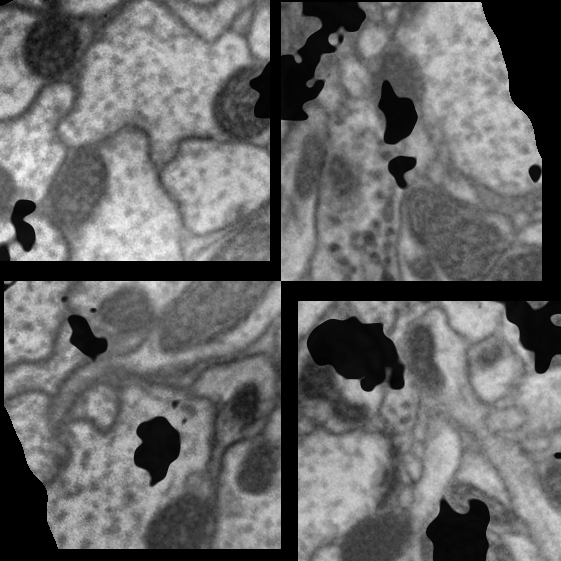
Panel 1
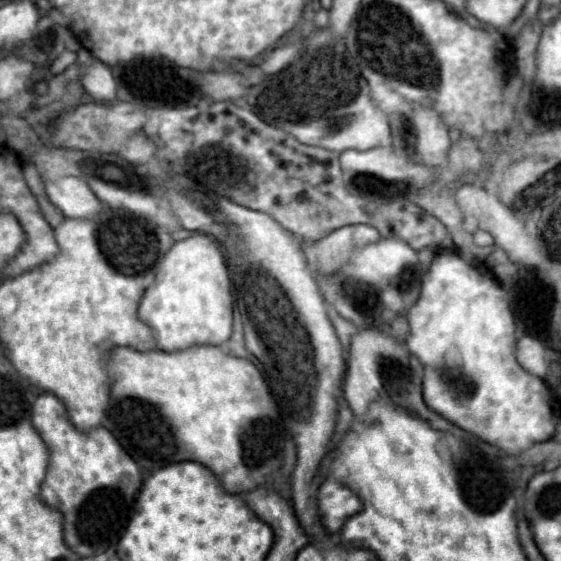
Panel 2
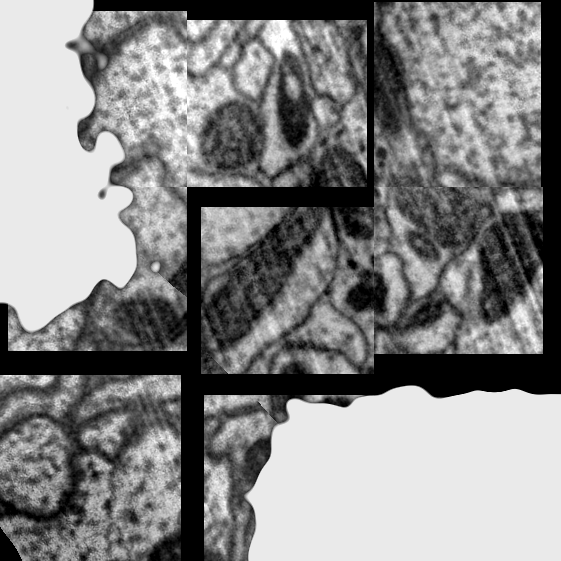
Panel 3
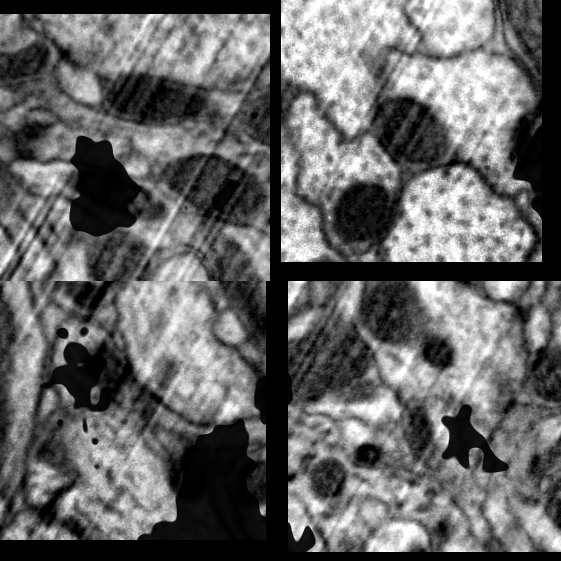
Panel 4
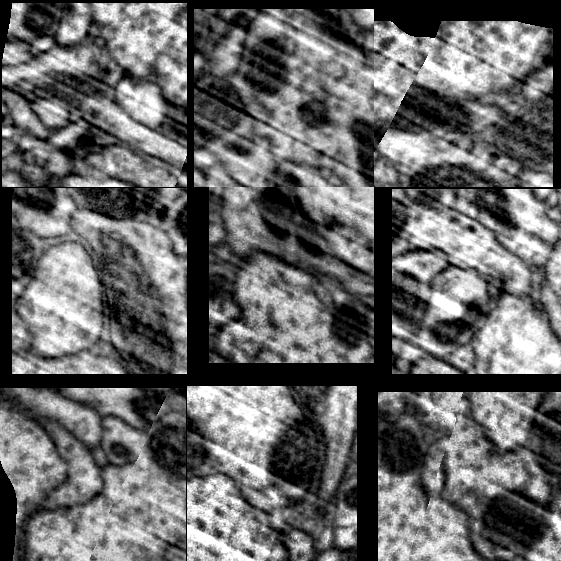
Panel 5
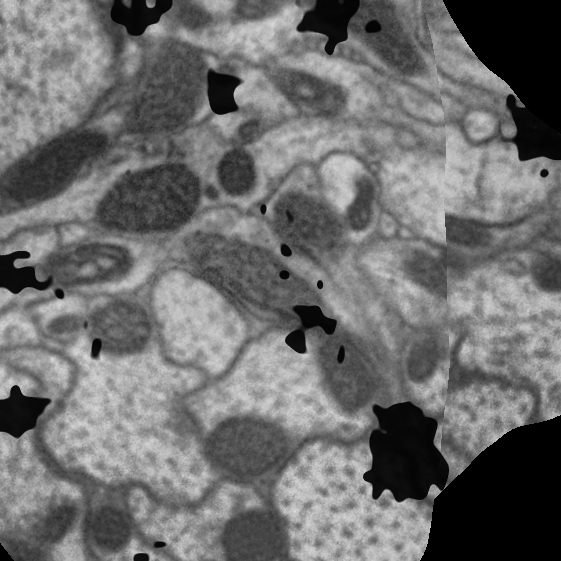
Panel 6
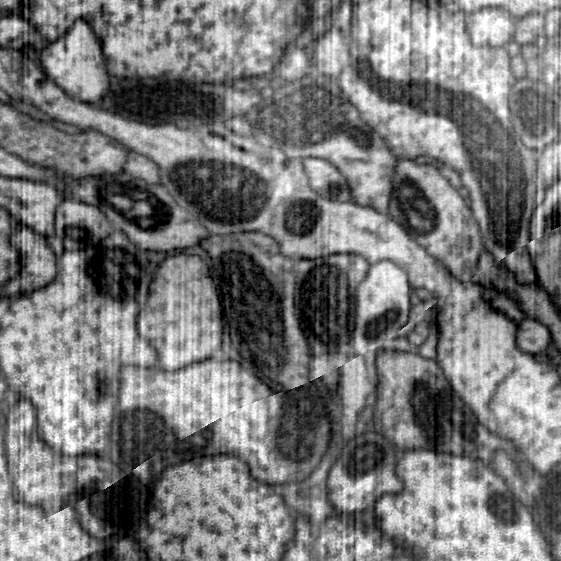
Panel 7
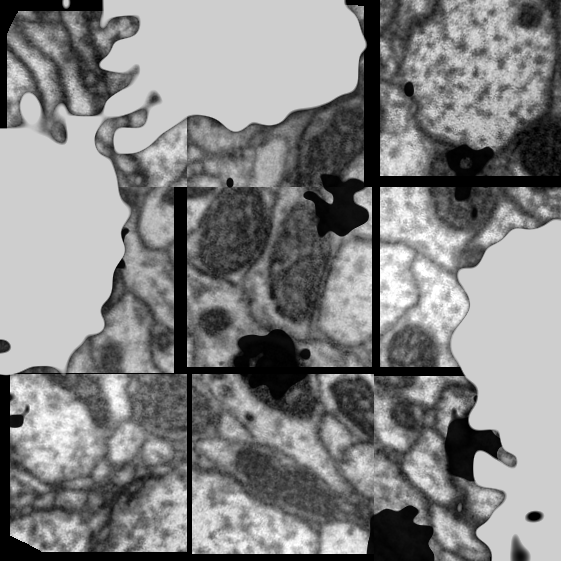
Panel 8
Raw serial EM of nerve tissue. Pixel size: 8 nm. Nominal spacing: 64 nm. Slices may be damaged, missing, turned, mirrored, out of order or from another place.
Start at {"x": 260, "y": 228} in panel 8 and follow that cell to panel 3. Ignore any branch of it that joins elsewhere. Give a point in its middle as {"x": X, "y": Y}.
{"x": 326, "y": 329}

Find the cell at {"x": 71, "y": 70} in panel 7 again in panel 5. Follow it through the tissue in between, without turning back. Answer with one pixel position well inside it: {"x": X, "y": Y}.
{"x": 142, "y": 97}

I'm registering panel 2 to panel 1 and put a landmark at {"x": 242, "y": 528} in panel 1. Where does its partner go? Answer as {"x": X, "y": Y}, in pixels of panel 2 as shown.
{"x": 504, "y": 419}

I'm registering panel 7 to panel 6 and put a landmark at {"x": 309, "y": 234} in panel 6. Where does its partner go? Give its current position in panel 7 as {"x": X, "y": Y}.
{"x": 323, "y": 312}

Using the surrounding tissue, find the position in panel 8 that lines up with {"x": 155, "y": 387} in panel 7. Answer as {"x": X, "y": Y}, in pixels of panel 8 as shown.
{"x": 430, "y": 240}

